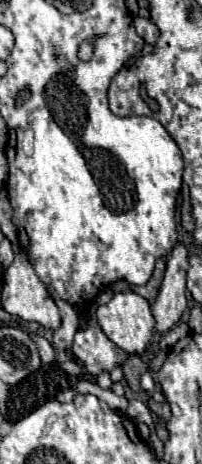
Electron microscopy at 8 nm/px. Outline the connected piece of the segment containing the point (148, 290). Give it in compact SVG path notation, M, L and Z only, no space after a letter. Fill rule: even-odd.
M159 259L159 261L155 263L155 271L153 271L151 279L149 279L143 287L133 287L133 291L139 293L141 297L145 297L149 303L153 303L155 297L157 297L157 293L159 293L159 287L161 287L163 273L165 273L165 259Z

